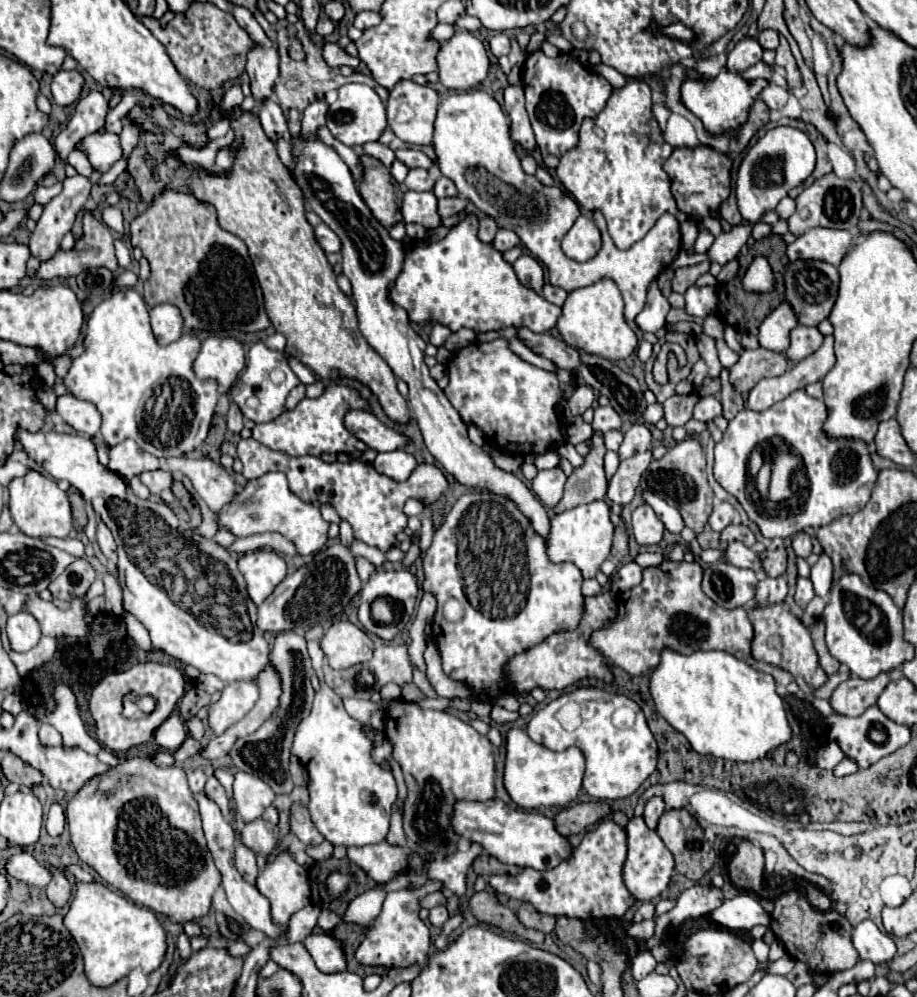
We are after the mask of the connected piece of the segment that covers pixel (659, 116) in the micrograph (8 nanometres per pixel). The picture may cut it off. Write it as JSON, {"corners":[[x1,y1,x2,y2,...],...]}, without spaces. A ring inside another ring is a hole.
{"corners":[[652,104,652,114,654,114,654,118,658,120,658,124,660,124,660,128,662,130,666,130,666,120,668,120,668,116,672,114,664,104,660,106,660,104]]}

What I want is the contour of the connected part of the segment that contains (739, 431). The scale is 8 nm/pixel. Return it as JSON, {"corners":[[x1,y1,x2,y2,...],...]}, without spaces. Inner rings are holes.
{"corners":[[796,390,764,412,754,412,750,408,738,412,728,422,722,440,714,446,714,478,724,490,736,496,748,518,758,524,766,538,788,538,806,528,826,526,834,518,858,512,870,500,878,472,872,466,868,444,860,440,828,438,822,432,826,416,828,410,822,400,810,398,804,390],[774,436,780,436,788,448,800,454,806,466,804,490,796,490,794,496,784,502,762,500,748,488,748,456,758,444]]}

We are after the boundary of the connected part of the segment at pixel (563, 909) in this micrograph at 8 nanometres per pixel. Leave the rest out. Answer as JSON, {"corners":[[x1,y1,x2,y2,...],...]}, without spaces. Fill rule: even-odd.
{"corners":[[600,820,598,826,594,830,588,830,584,834,582,842,572,848,572,854,564,862,560,862,556,868,542,870,542,872,532,870,532,868,524,868,518,876,492,876,490,886,498,894,530,902,542,914,550,914,554,917,566,916,580,918,580,920,586,920,586,918,622,918,626,914,626,910,634,904,634,898,622,882,624,860,626,860,626,830,612,820]]}

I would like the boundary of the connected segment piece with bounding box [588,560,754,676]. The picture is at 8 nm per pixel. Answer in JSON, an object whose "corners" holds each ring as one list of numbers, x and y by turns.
{"corners":[[664,560,660,566,650,566,644,568,644,580,634,586,632,590,626,590,618,596,618,610,616,618,606,626,598,628,590,636,590,646,596,648,604,660,624,668,632,676,642,676,650,674,658,662,660,662,660,652,662,648,672,648,682,654,692,654,696,650,722,650,728,652,740,660,746,660,750,656,750,644,752,644,752,624,748,622,746,610,736,608,736,610,724,610,716,606,700,588,702,582,702,566,700,562,674,562,674,560]]}

